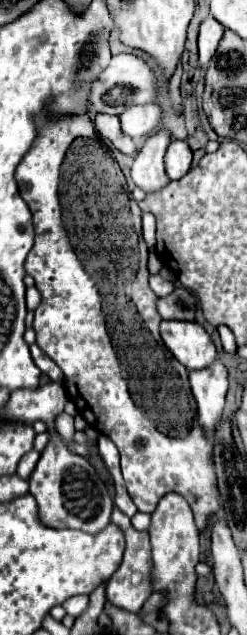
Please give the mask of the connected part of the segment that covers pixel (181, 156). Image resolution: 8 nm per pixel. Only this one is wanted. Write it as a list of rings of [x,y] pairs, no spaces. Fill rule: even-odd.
[[[171,142],[165,154],[165,174],[171,180],[183,178],[191,168],[191,148],[187,142]]]

